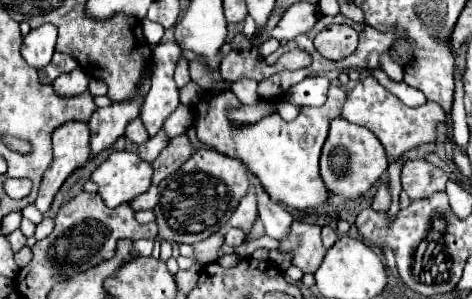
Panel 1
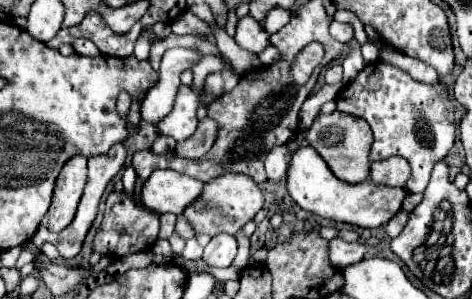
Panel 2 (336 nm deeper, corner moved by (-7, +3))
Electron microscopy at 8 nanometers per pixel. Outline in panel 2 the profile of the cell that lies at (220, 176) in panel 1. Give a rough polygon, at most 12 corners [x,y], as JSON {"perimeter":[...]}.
{"perimeter":[[249,175],[205,183],[183,215],[197,233],[235,235],[261,209]]}

